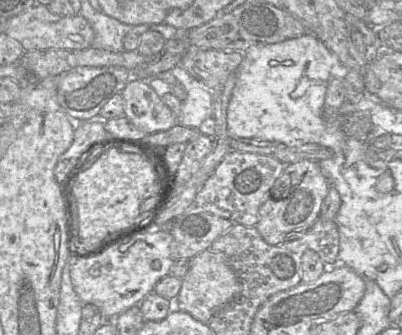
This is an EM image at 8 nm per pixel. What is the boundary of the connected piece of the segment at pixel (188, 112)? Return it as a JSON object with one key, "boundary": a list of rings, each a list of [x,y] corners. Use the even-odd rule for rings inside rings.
{"boundary":[[[175,66],[170,70],[175,78],[184,86],[186,98],[181,103],[181,116],[178,124],[188,128],[195,128],[210,117],[212,117],[212,94],[210,98],[209,90],[192,77],[180,66]]]}

